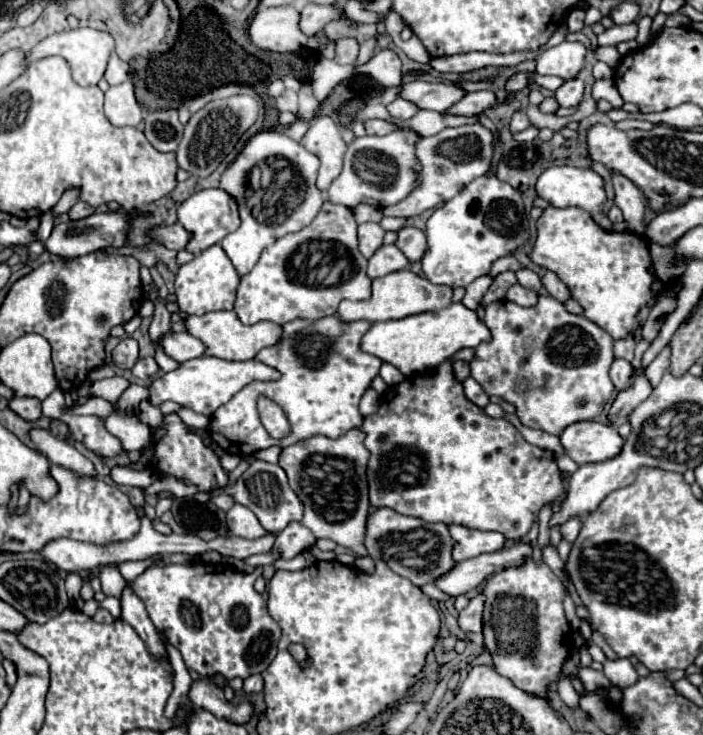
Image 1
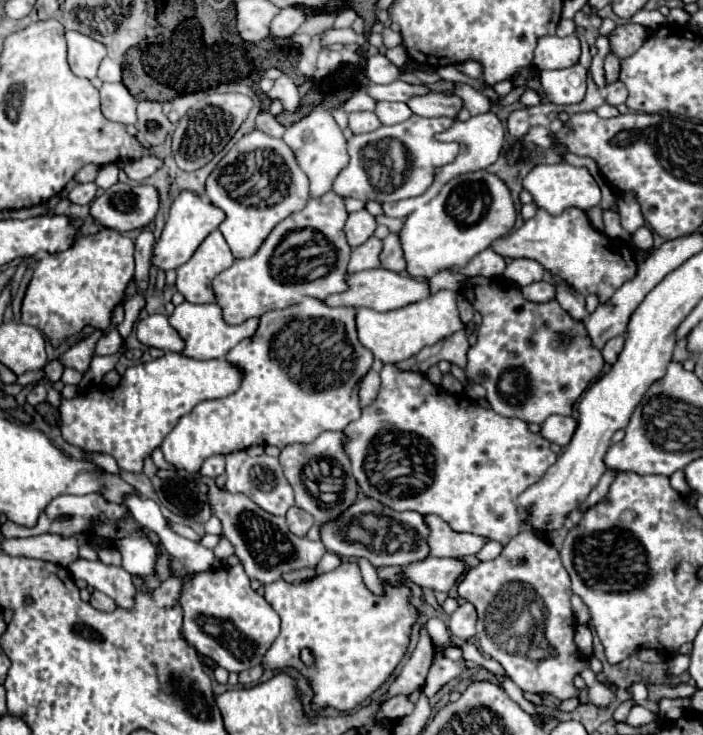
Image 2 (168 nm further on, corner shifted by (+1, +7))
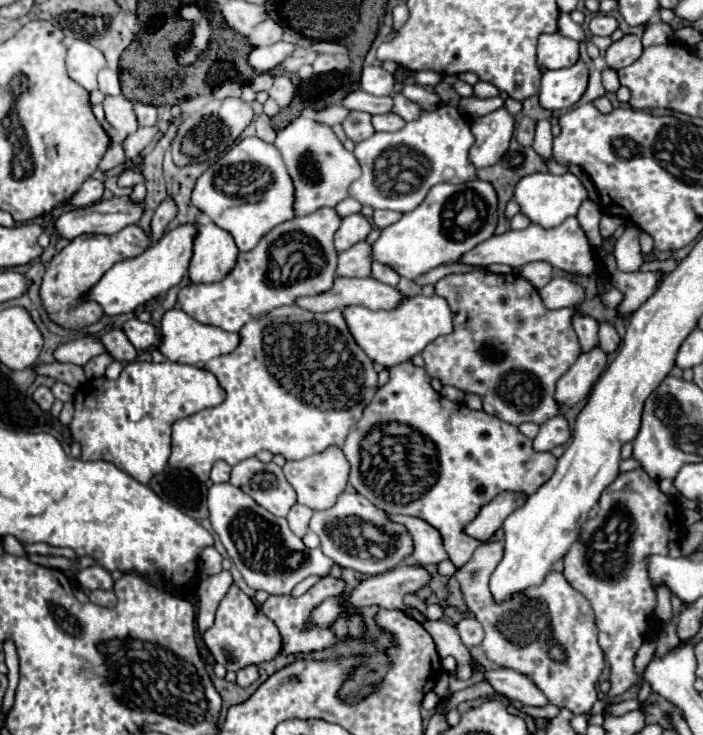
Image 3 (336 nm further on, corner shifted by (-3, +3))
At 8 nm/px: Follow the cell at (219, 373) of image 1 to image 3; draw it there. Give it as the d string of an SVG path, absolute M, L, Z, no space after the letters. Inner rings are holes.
M130 362L116 380L94 378L80 386L74 396L74 418L70 434L84 448L84 460L106 460L116 464L140 484L160 474L170 456L172 424L204 408L222 404L226 390L218 378L200 366L178 362Z

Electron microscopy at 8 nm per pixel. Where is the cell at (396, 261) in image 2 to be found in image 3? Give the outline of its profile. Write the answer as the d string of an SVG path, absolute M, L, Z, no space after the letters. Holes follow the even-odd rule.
M372 262L372 276L384 284L390 284L390 286L396 286L400 280L400 276L390 266L386 266L382 262Z

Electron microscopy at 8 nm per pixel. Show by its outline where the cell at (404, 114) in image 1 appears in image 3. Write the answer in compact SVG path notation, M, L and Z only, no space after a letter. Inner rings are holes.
M394 112L372 116L372 126L376 132L396 132L406 124L406 120Z

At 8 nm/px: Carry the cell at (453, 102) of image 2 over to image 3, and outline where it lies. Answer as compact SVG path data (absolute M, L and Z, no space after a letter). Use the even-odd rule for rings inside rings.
M392 94L392 96L394 96L394 108L392 108L392 112L396 112L398 116L402 116L406 122L416 120L422 114L420 104L404 98L402 94Z

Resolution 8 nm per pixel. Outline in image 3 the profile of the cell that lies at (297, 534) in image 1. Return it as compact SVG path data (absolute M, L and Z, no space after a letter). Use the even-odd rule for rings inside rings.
M294 504L294 508L290 510L290 514L286 516L288 518L288 524L290 524L290 530L296 534L296 536L304 536L308 532L308 522L312 518L312 510L302 506L302 504Z

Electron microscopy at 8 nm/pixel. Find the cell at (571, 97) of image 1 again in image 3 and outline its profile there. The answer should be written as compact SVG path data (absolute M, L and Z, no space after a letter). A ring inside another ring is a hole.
M578 60L570 68L548 70L542 76L540 84L540 106L546 110L562 110L574 106L588 84L588 68L582 60Z

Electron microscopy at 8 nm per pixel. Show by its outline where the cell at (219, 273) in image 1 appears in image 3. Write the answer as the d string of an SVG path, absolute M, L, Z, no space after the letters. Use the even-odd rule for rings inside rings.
M216 224L198 226L194 256L188 268L190 284L212 284L224 280L236 266L238 248L228 232Z

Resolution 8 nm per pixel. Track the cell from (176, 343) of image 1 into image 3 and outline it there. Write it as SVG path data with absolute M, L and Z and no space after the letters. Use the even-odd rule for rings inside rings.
M132 318L130 322L126 322L122 326L122 330L126 332L128 340L134 344L136 350L146 350L146 348L152 348L152 346L160 346L160 342L162 342L160 330L154 328L150 322L140 322L140 320Z

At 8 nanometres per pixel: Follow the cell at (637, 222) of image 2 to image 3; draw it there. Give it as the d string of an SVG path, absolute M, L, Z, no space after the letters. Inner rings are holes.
M626 222L624 234L614 244L616 266L622 272L636 272L642 266L642 254L640 254L638 234L640 234L640 230L632 222Z

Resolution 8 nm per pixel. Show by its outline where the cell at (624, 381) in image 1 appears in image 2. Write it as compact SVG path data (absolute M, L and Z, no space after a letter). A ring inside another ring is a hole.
M614 336L614 338L610 338L610 340L606 342L606 346L602 348L604 360L610 362L610 364L614 364L616 358L618 358L618 354L622 352L622 348L624 348L624 336Z

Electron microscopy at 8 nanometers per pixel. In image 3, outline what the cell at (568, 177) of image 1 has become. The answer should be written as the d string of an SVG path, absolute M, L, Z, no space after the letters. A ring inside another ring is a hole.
M536 172L530 176L524 176L514 190L514 200L520 204L520 212L526 214L534 224L542 228L556 228L560 226L568 216L576 216L578 208L584 200L588 200L588 192L578 176L572 172L566 172L562 176L550 174L550 172Z

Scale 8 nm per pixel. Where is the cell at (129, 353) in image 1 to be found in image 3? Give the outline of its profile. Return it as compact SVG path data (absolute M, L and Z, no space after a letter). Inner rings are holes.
M86 336L86 338L80 338L80 340L72 340L60 348L54 350L54 358L58 362L72 362L72 364L80 364L84 366L90 358L94 356L100 356L104 354L106 348L104 344L94 338L94 336Z

